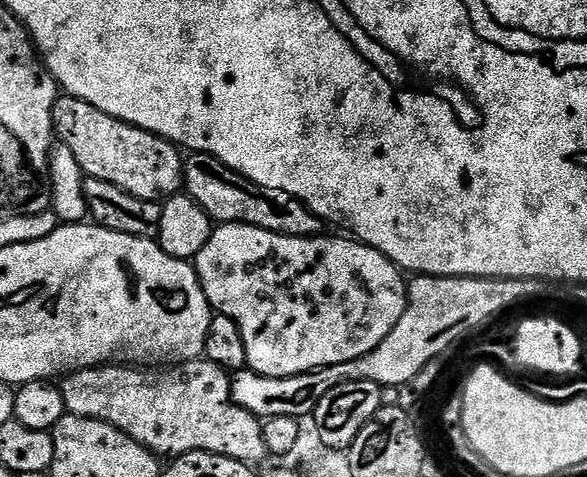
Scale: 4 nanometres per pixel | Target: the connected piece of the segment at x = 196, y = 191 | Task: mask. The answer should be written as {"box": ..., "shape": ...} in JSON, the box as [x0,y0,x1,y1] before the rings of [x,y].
{"box":[183,152,324,238],"shape":[[[191,152],[186,155],[183,164],[183,184],[187,197],[192,198],[216,223],[242,222],[290,238],[310,238],[324,233],[323,219],[314,214],[299,198],[289,196],[289,192],[265,188],[249,180],[212,154]]]}

